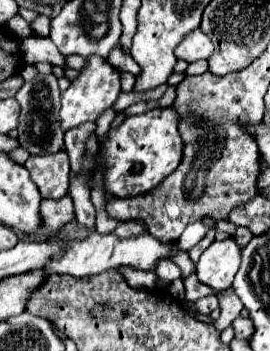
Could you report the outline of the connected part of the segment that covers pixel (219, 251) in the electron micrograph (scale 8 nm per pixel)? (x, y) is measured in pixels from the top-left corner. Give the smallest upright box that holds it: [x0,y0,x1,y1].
[197,238,241,290]

